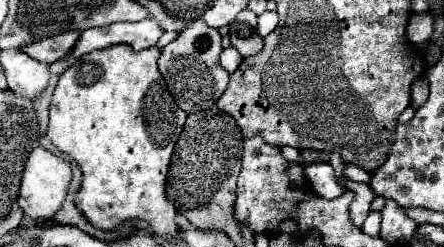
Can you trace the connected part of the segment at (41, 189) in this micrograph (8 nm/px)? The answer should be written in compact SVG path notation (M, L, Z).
M34 147L26 159L24 173L22 173L22 183L20 183L20 197L18 205L20 209L32 217L34 221L48 221L60 207L68 191L68 183L72 179L72 169L70 163L66 163L62 157L56 157L44 147Z

